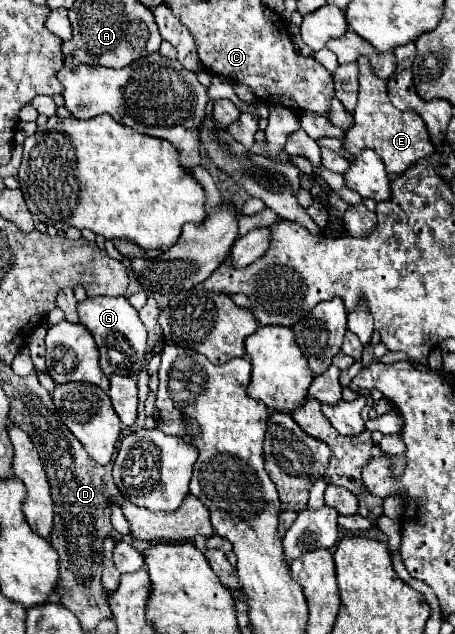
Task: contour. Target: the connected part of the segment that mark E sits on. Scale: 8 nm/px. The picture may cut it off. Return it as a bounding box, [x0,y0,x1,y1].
[343,56,435,174]

